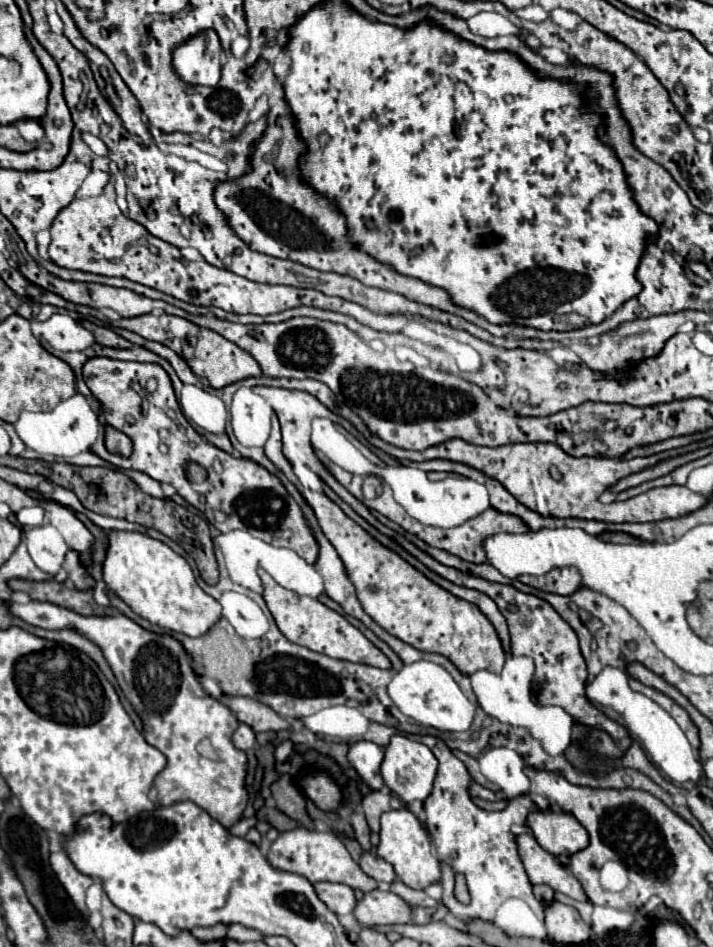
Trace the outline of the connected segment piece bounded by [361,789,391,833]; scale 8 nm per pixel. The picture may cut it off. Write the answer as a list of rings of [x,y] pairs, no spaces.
[[[387,789],[373,791],[373,793],[369,793],[369,795],[363,799],[361,807],[363,807],[363,811],[365,811],[367,823],[369,823],[369,827],[371,827],[373,833],[379,833],[379,831],[381,831],[379,817],[381,817],[381,813],[385,813],[385,811],[391,809],[389,801],[391,801],[391,795],[389,795]]]

